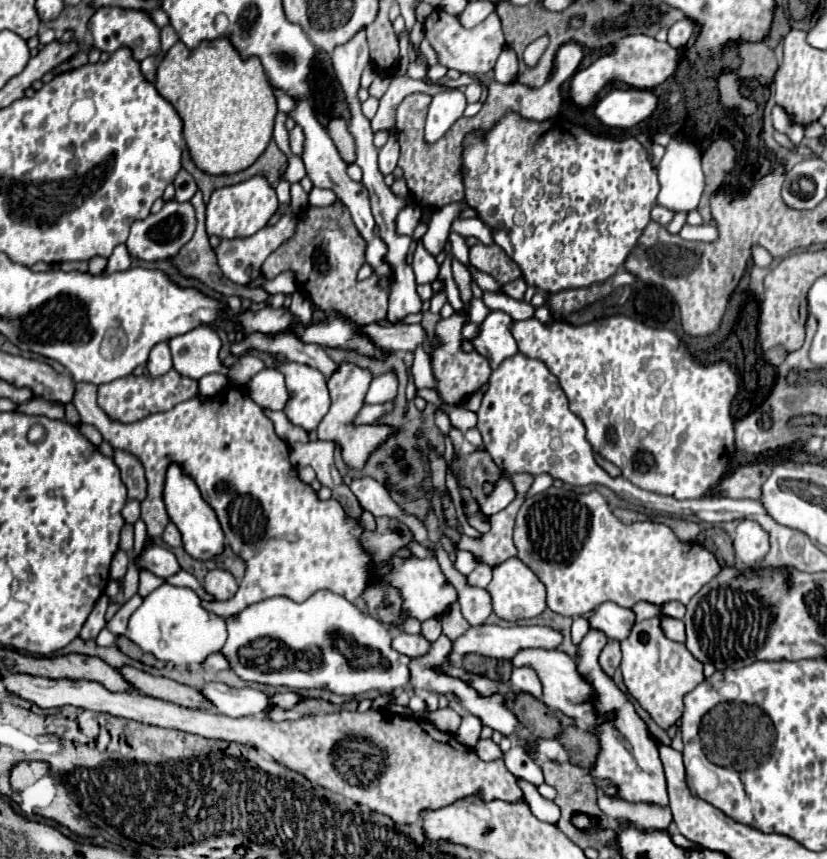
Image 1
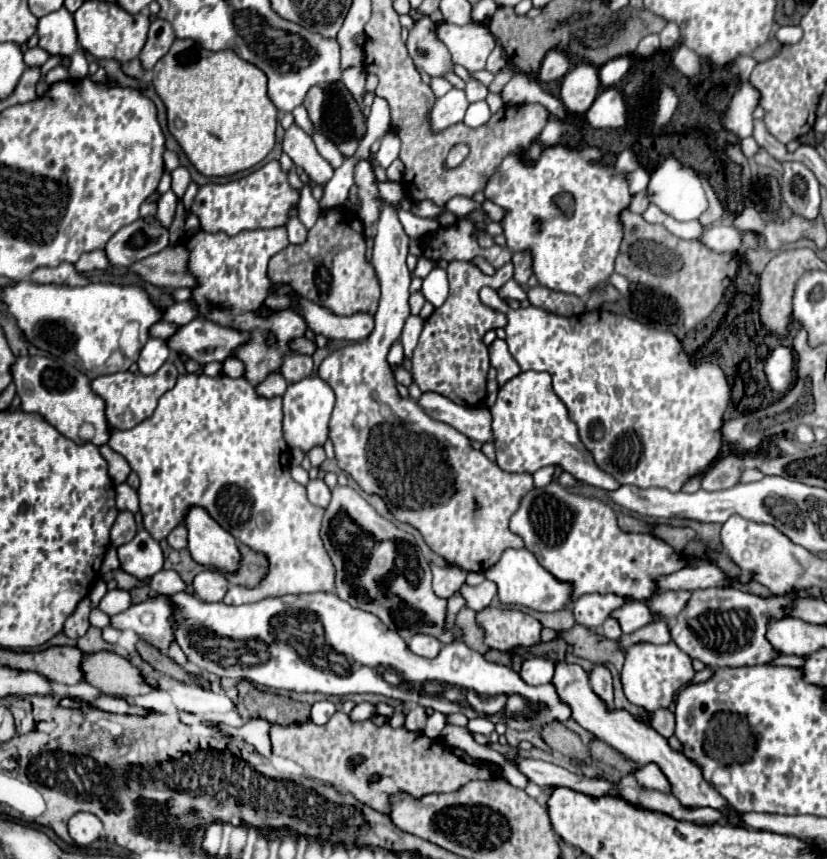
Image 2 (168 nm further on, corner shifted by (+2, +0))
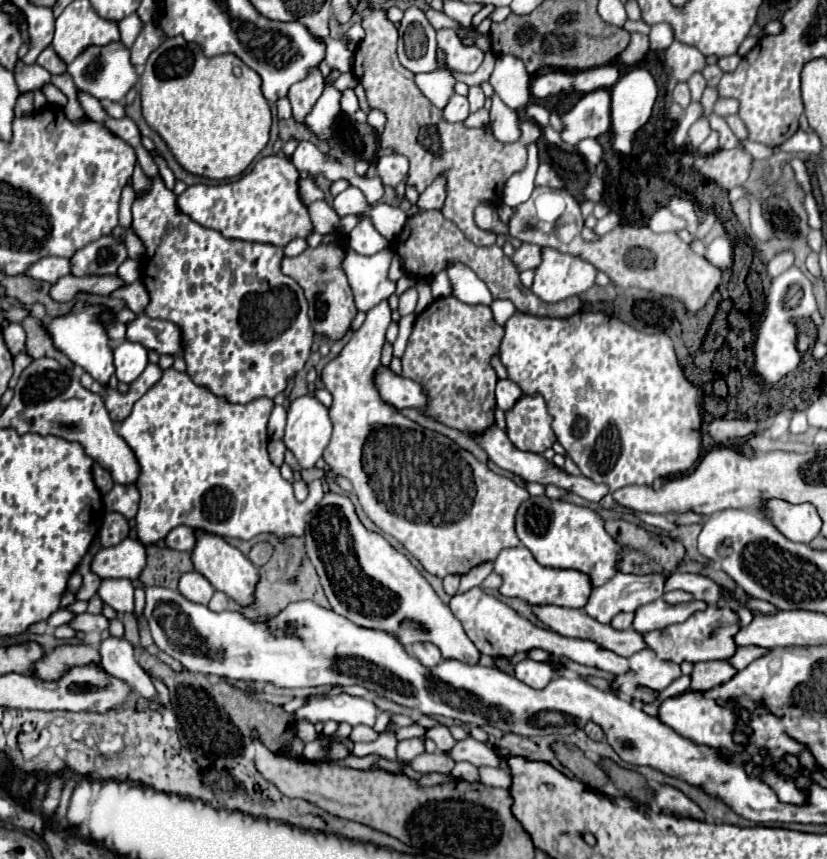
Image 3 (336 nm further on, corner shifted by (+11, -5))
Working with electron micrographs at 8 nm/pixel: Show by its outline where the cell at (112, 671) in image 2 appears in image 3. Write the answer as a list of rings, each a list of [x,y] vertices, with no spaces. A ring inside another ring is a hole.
[[[64,644],[58,646],[52,654],[46,654],[40,662],[36,662],[34,672],[38,678],[48,680],[48,682],[56,682],[56,678],[62,678],[72,666],[100,666],[100,652],[92,646],[86,644]]]

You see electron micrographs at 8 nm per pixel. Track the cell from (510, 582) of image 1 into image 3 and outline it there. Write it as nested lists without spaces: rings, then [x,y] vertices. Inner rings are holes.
[[[522,544],[516,548],[502,550],[494,560],[494,572],[502,576],[500,594],[506,598],[520,598],[528,606],[544,606],[544,602],[548,602],[552,606],[564,606],[564,608],[584,608],[592,592],[592,584],[586,574],[576,570],[554,570],[540,566],[530,554],[530,550]]]

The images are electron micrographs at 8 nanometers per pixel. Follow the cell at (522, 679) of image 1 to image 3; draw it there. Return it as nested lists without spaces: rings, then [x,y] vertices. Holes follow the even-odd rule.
[[[526,658],[516,664],[516,678],[532,688],[544,688],[554,678],[554,672],[548,662],[536,662]]]

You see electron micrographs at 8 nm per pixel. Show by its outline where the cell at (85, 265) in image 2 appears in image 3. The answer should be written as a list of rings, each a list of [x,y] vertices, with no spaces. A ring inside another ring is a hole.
[[[48,256],[38,260],[34,266],[30,266],[26,270],[26,276],[38,280],[38,282],[50,282],[54,284],[58,278],[68,276],[72,272],[72,264],[68,258],[56,258],[56,256]]]

